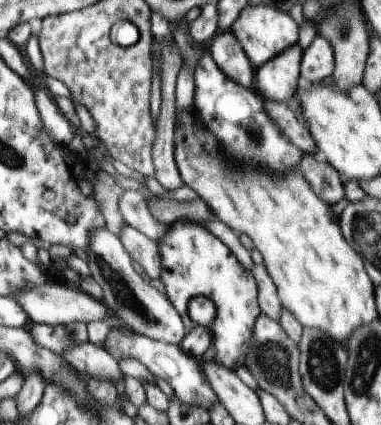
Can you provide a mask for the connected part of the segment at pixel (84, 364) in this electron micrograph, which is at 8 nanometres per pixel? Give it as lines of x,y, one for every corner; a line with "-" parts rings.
31,322
29,330
40,345
60,354
76,371
116,383
120,379
122,373
117,361
101,347
87,341
76,343
67,326

